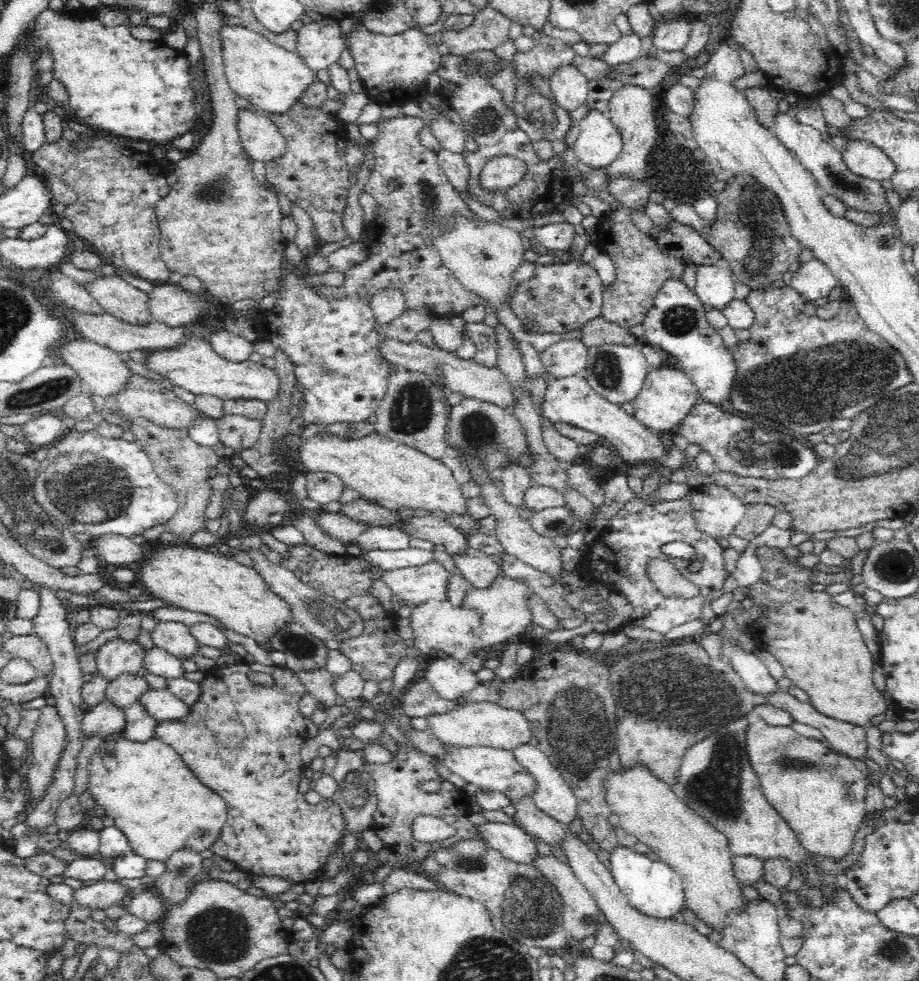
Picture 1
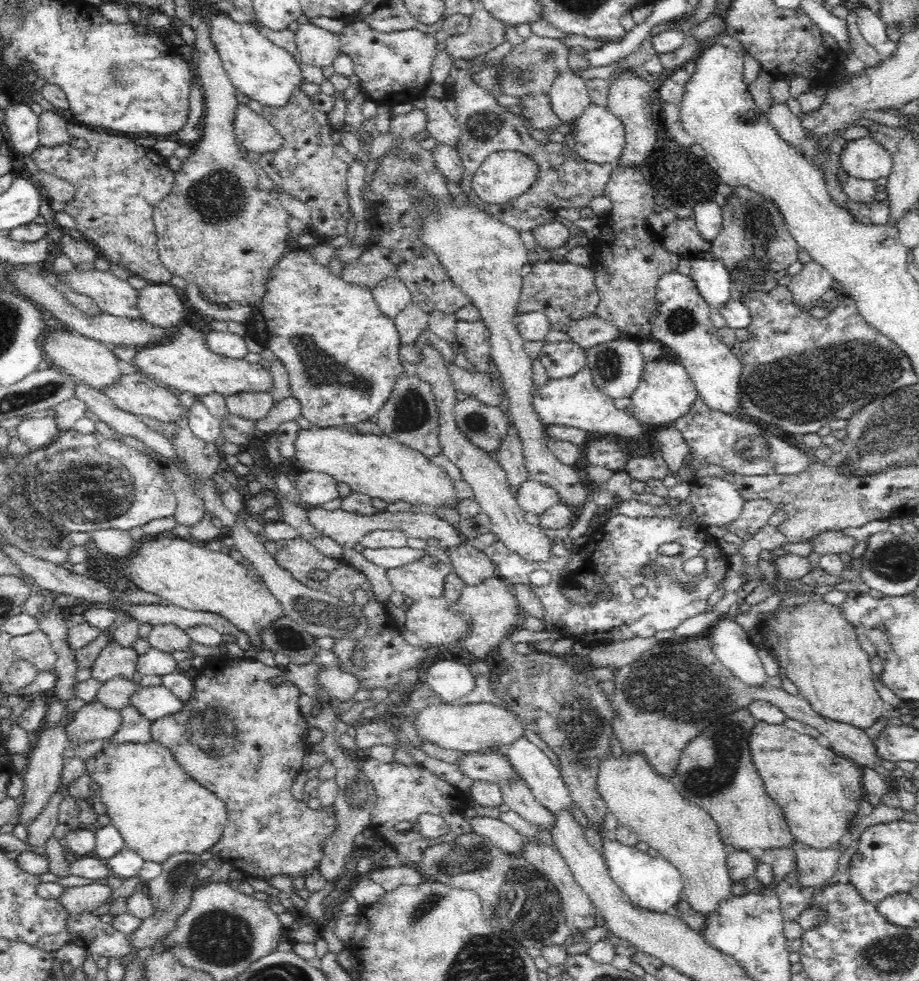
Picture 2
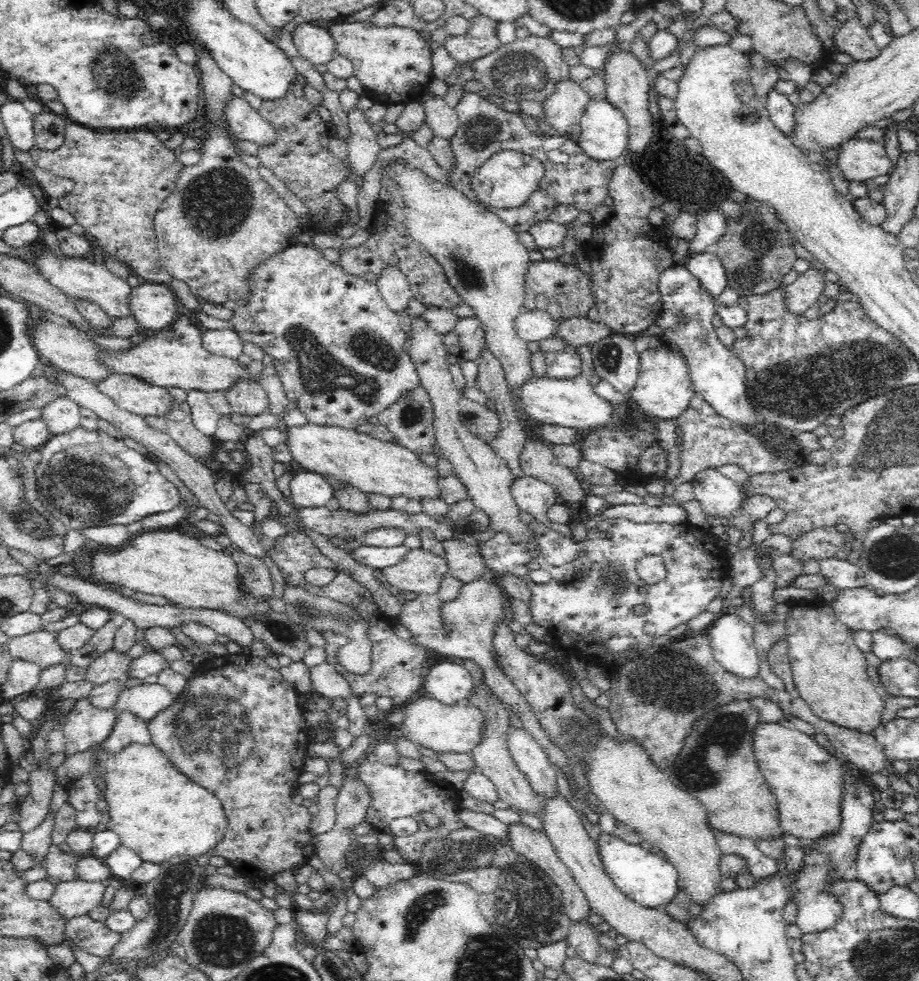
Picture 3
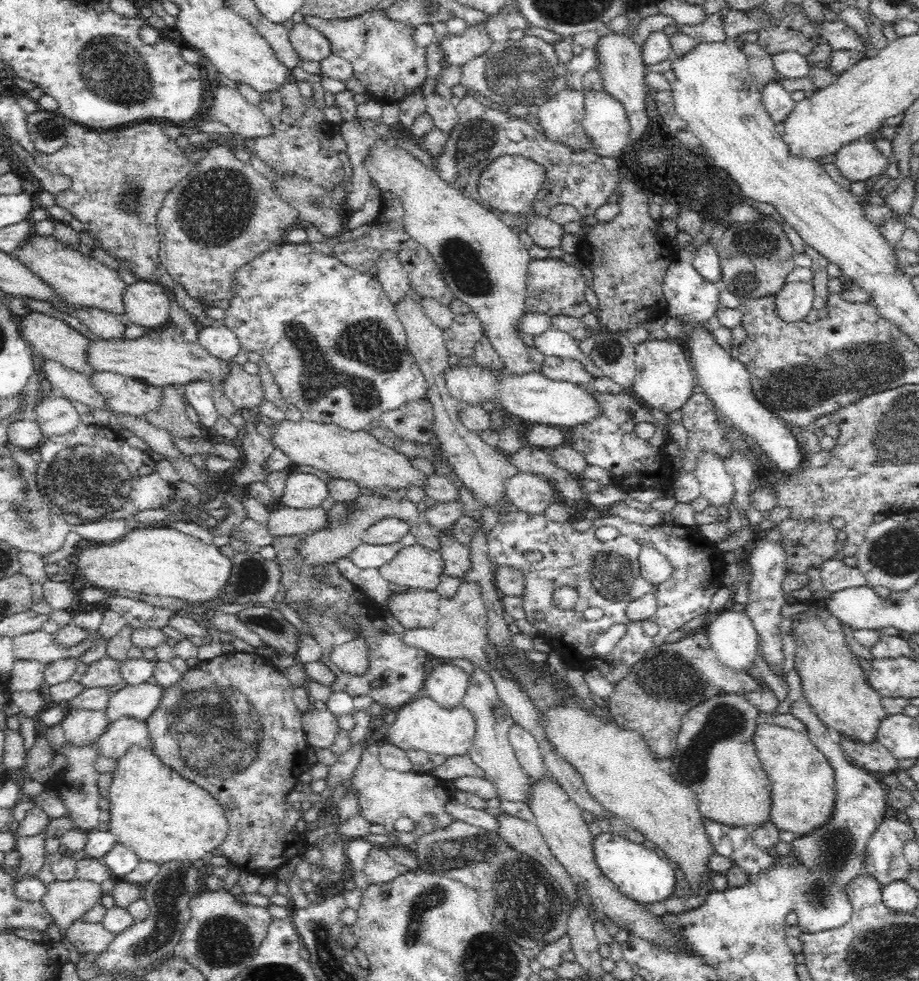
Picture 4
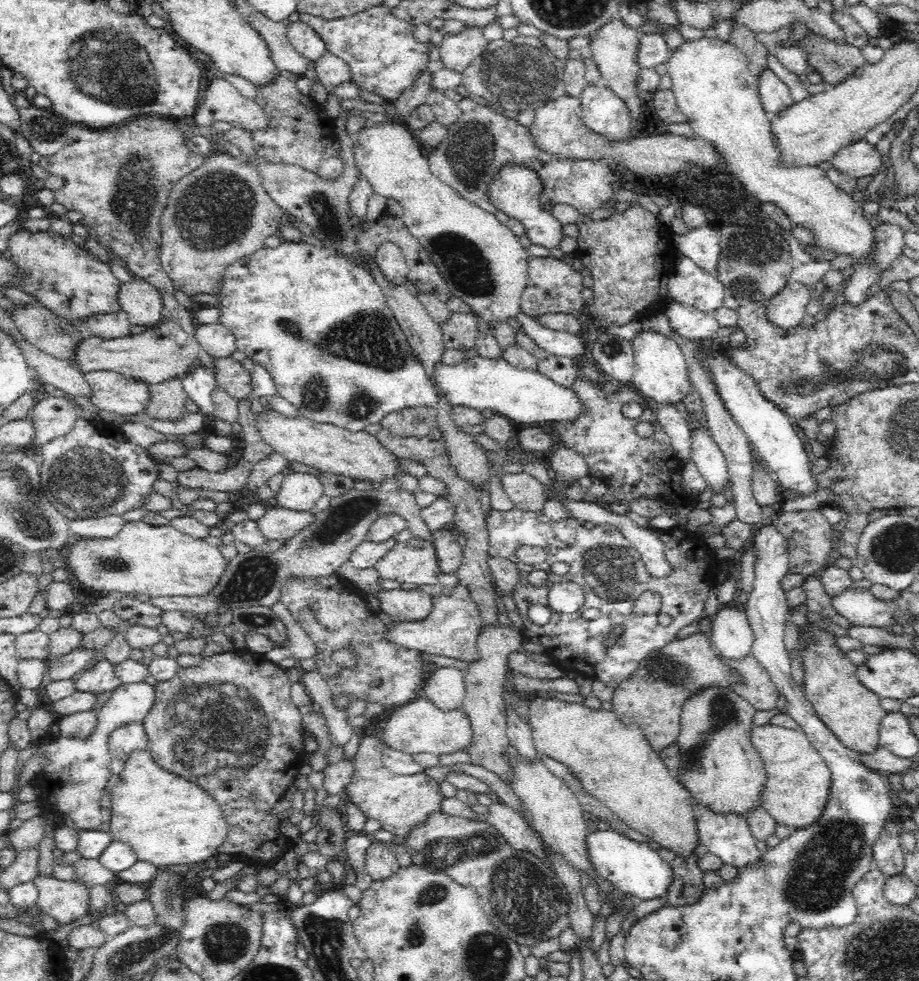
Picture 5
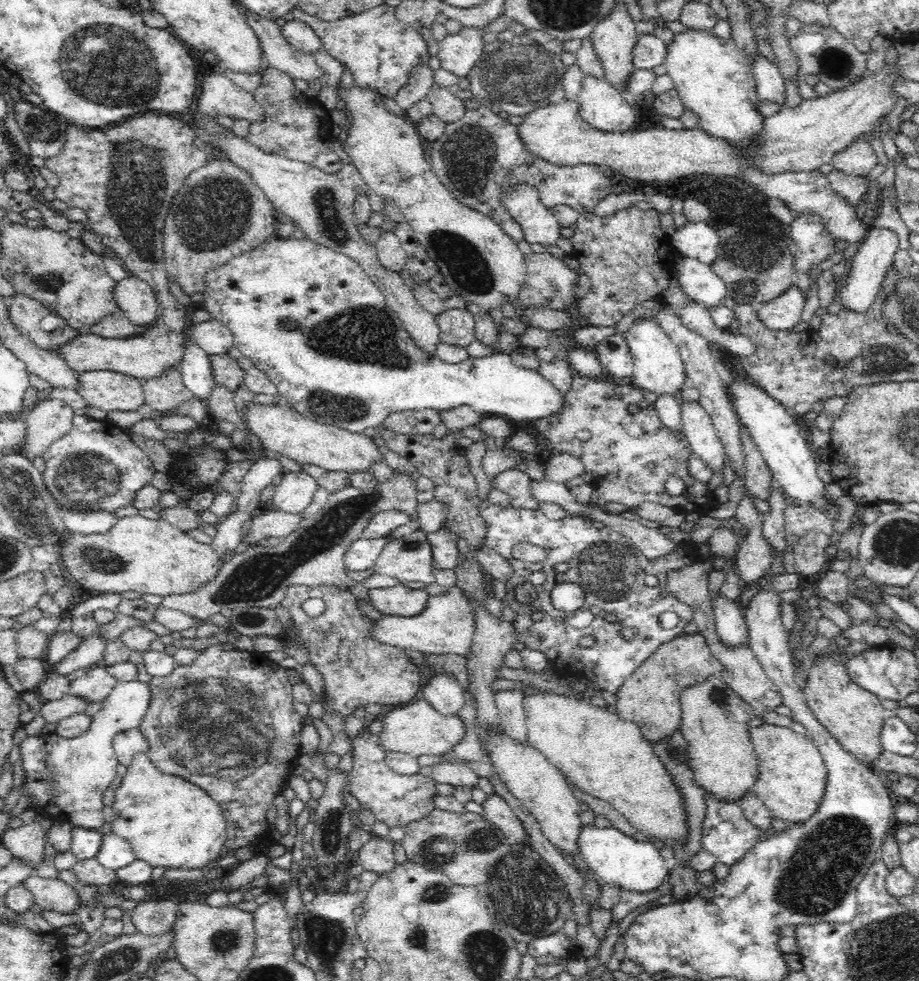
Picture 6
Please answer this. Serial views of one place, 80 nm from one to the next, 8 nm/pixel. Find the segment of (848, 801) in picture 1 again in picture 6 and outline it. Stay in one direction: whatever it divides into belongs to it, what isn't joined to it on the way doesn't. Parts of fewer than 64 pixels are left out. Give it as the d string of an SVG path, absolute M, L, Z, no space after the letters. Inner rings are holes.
M762 723L749 729L749 737L758 756L758 778L751 788L770 809L772 816L799 823L818 810L826 786L828 770L812 739L797 728Z

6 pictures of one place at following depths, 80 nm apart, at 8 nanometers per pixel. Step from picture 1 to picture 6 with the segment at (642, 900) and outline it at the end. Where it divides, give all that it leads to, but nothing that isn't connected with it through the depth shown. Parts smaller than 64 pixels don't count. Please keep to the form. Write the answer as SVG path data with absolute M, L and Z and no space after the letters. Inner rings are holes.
M582 826L577 845L582 860L601 878L601 884L616 884L620 889L645 893L658 888L670 872L668 862L660 856L658 848L651 842L636 840L612 826Z

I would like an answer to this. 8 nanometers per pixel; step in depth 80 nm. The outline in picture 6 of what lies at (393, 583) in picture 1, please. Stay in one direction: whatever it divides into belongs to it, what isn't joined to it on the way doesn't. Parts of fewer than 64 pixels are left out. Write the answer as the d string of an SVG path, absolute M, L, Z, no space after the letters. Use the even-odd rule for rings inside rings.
M415 530L401 538L391 538L379 554L373 569L403 582L435 582L433 556L427 533Z

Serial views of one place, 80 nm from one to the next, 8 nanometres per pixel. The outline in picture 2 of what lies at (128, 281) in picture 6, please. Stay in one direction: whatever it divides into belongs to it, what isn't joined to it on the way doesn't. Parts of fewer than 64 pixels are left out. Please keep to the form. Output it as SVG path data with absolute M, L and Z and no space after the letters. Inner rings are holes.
M148 283L138 290L137 307L148 324L170 328L185 322L190 306L182 292L169 283Z

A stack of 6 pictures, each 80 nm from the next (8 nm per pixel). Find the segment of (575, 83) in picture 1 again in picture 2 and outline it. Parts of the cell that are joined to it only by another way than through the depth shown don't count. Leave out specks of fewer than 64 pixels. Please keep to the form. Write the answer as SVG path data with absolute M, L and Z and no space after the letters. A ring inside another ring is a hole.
M571 69L560 72L554 78L548 95L553 112L564 126L576 123L591 103L585 79Z

